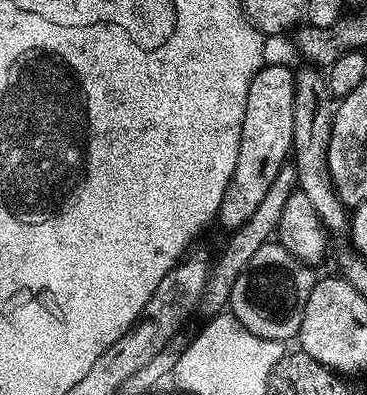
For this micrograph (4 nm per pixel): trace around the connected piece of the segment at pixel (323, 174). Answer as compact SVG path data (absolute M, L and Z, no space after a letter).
M315 66L306 67L305 71L295 72L294 137L291 158L296 169L298 190L306 197L310 197L310 205L314 205L316 215L329 232L340 231L343 227L345 230L349 226L350 215L346 210L346 204L340 200L336 187L332 184L332 174L328 164L332 118L336 115L337 104L334 102L331 89L328 88L327 78Z

